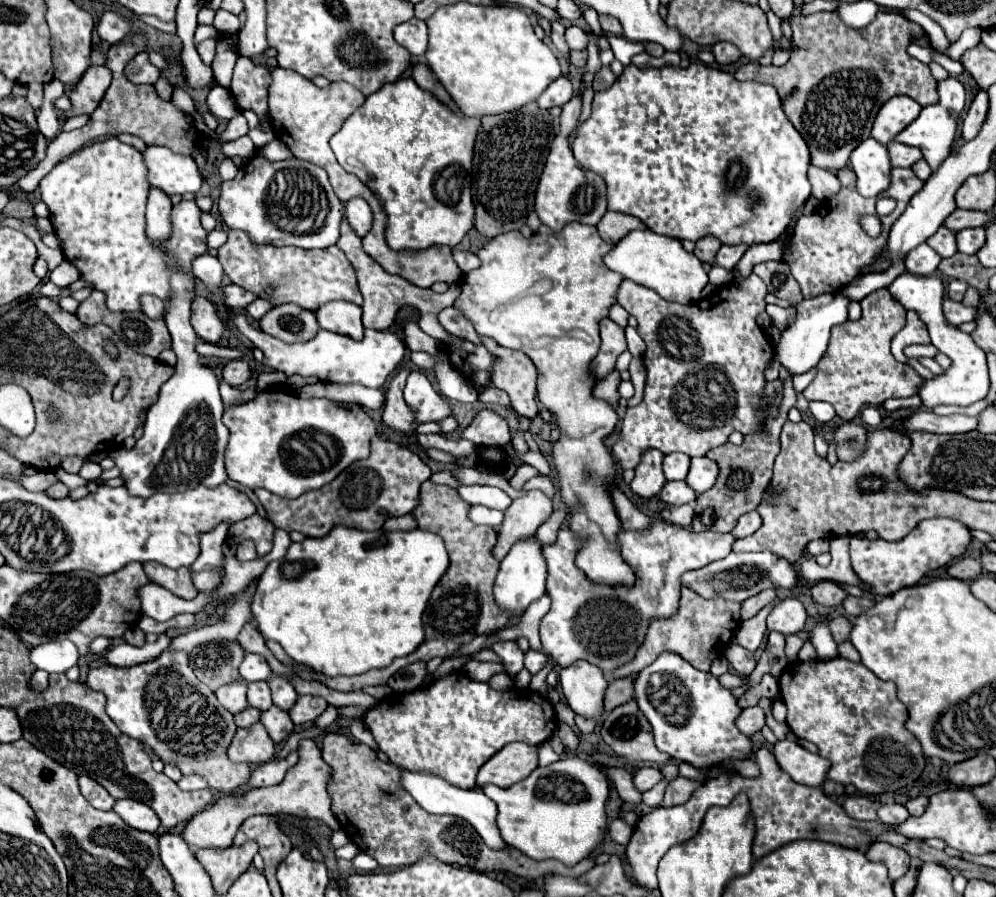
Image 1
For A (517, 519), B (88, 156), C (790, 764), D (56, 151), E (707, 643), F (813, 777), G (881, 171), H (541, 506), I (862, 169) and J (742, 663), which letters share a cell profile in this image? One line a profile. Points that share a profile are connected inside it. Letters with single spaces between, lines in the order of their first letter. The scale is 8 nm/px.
A H
B
C F
D
E
G I
J

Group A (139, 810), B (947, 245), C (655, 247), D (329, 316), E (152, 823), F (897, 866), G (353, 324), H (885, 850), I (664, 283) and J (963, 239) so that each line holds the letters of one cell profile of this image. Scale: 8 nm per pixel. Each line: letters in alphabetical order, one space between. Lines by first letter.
A E
B
C I
D G
F H
J

